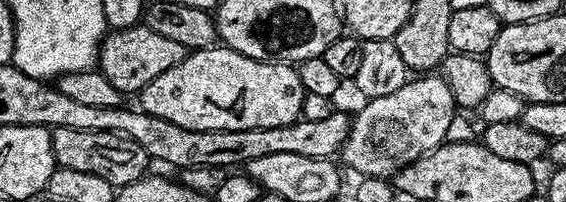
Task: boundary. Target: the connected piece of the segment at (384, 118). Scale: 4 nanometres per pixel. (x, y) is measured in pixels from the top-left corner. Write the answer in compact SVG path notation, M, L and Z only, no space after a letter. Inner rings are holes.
M417 76L403 84L391 96L370 98L352 119L349 138L339 151L357 176L388 179L404 166L430 154L447 136L447 128L455 115L451 88L440 76Z

